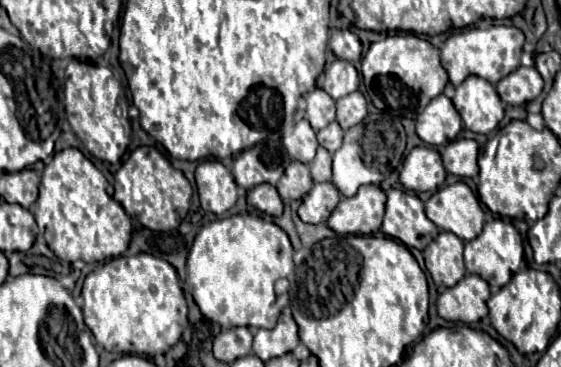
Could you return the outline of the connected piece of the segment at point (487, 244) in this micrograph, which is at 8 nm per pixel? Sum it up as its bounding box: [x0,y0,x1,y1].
[464,218,524,289]

